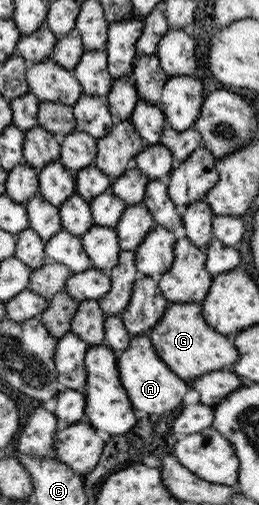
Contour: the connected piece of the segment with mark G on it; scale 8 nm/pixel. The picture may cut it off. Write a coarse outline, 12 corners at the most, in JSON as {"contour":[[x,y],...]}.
{"contour":[[169,303],[146,335],[186,384],[238,359],[201,303]]}

